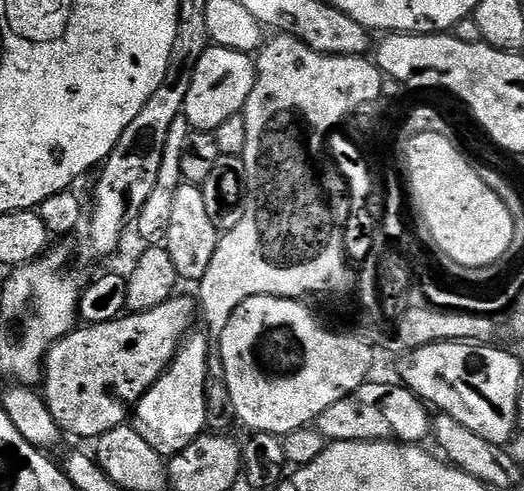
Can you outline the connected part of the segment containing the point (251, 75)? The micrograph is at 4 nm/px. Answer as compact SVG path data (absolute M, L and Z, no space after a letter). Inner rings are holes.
M211 45L191 68L190 79L191 83L186 84L183 114L194 130L214 133L229 117L240 114L246 107L255 84L255 59L242 51Z

